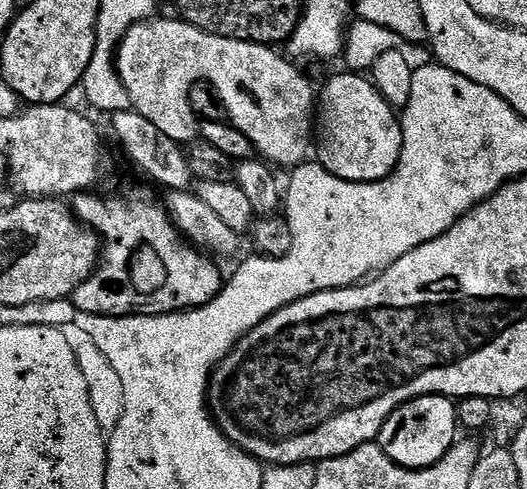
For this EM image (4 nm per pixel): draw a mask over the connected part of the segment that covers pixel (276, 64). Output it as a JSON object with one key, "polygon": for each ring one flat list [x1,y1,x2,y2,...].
{"polygon":[[150,17,144,19,143,22,135,23,127,32,124,33,123,38,118,42,117,54,115,57,115,70,118,71,121,82,123,82,124,89,128,91,131,98,131,106,138,111,141,116,148,118,160,131,165,138,169,138,177,144,183,145,183,119,187,119,187,106,193,103,193,96,191,96,191,86,194,85,198,79,208,79,209,82,215,86,215,91,219,94,219,99,223,102,223,107,227,110,226,118,230,124,245,135,255,147,256,152,268,164,276,167,287,167,286,169,294,169,308,158,307,150,312,150,313,147,313,120,317,115,317,91,311,88,311,83,290,63,290,58,282,59,278,55,276,48,271,45,264,45,261,43,246,43,245,41,237,41,236,39,226,39,225,37,217,37,205,33,201,29,197,29,193,25,184,23,178,17,172,19,159,19,160,17]]}

